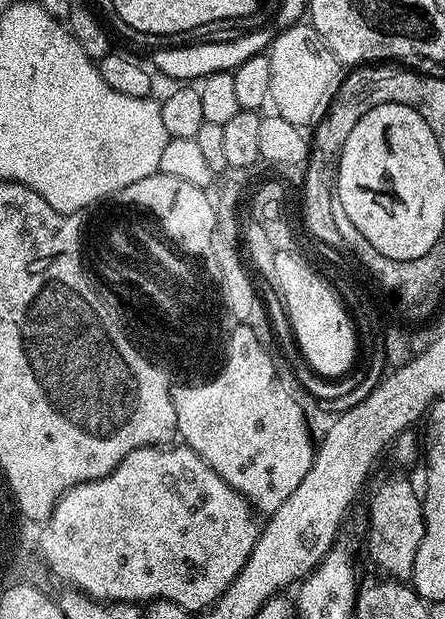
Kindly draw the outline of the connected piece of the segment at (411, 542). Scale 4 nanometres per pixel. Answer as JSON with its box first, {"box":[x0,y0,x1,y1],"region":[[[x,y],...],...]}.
{"box":[368,477,424,582],"region":[[[392,477],[389,481],[384,481],[372,493],[372,502],[368,505],[368,557],[376,564],[377,574],[383,575],[385,578],[393,581],[407,582],[414,571],[414,555],[418,551],[418,543],[422,543],[422,535],[424,534],[424,507],[422,504],[421,494],[415,489],[410,482],[404,477]]]}

